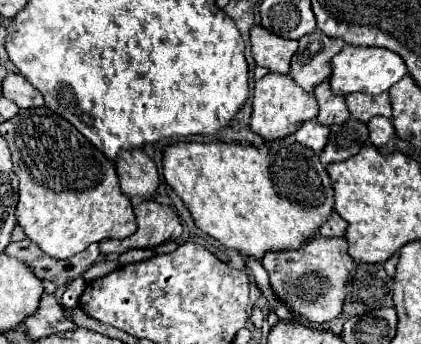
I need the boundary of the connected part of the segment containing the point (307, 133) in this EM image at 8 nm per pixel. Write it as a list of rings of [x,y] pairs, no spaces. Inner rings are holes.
[[[316,121],[304,123],[304,125],[294,133],[294,137],[296,137],[298,143],[302,143],[304,147],[308,147],[308,149],[312,149],[312,151],[316,151],[316,153],[320,153],[320,151],[326,147],[328,135],[330,135],[330,127],[324,127],[324,125],[320,125],[320,123],[316,123]]]

